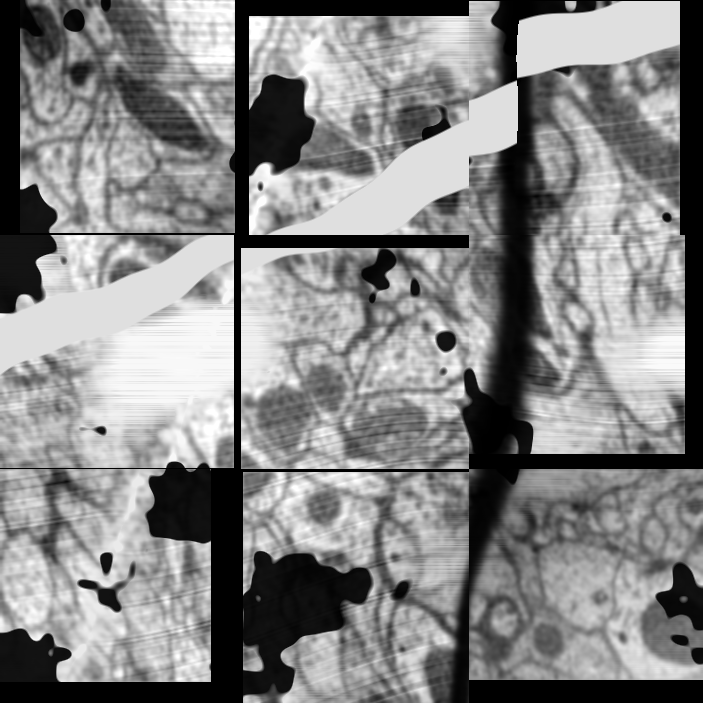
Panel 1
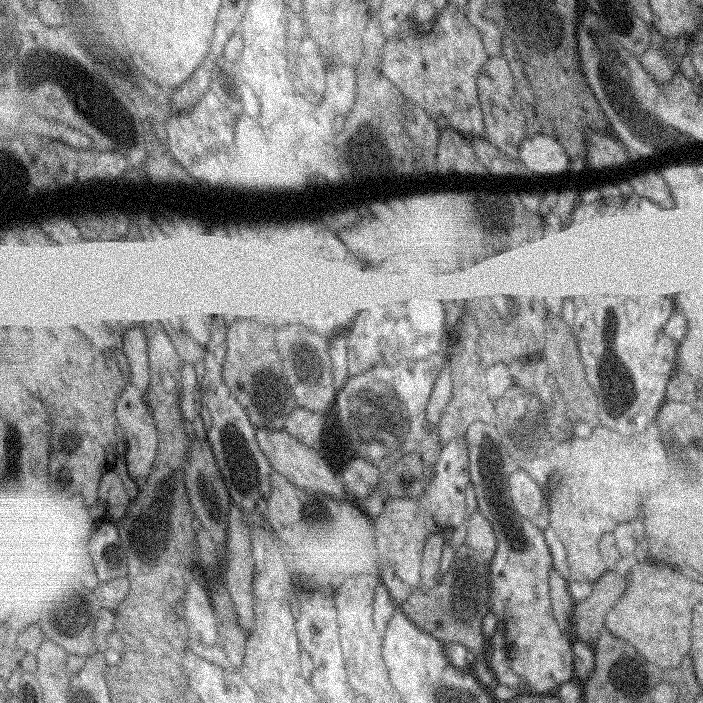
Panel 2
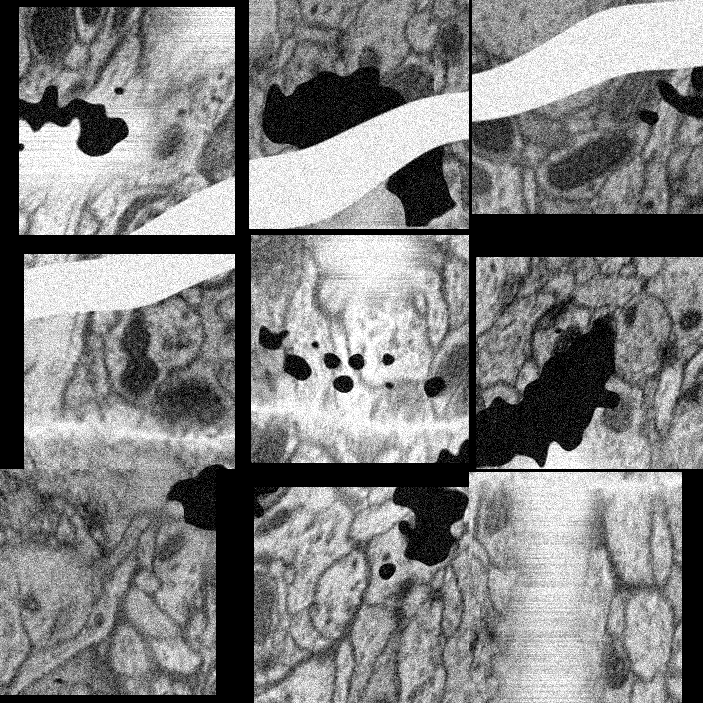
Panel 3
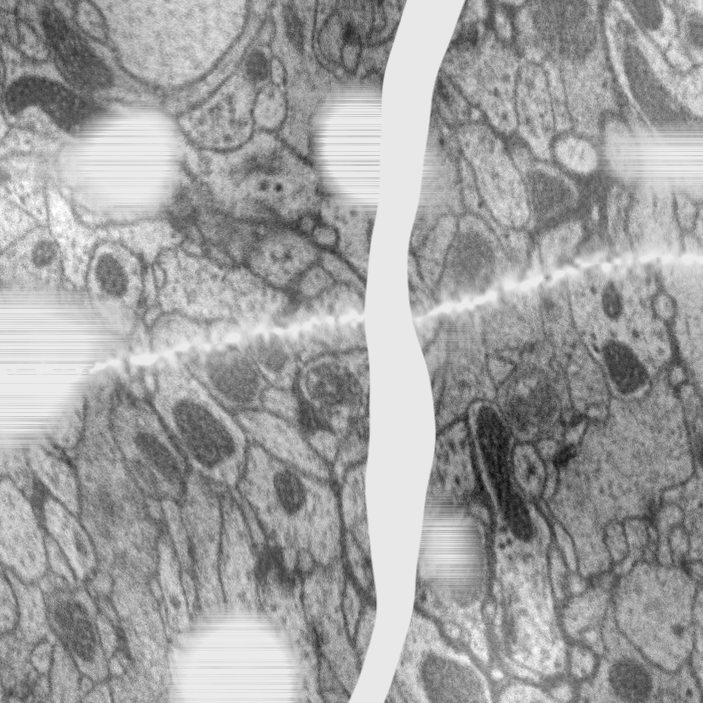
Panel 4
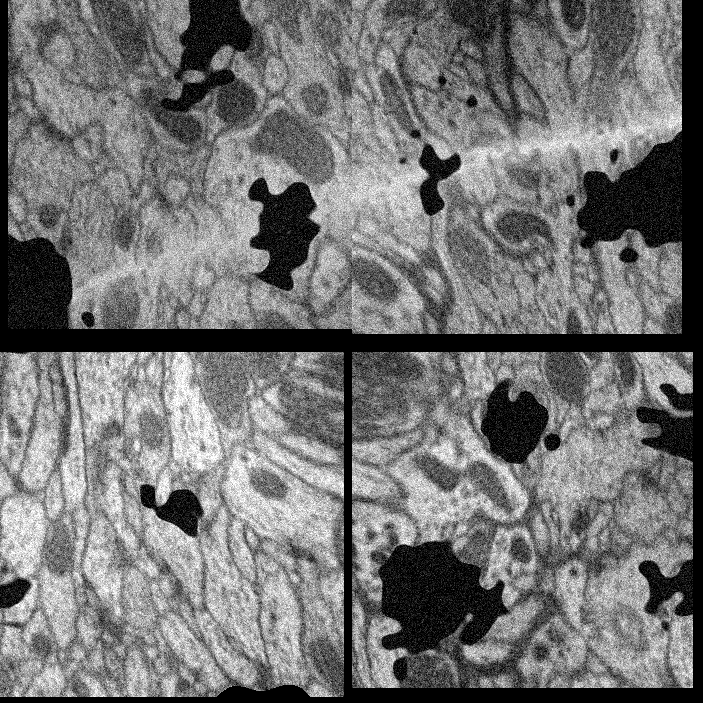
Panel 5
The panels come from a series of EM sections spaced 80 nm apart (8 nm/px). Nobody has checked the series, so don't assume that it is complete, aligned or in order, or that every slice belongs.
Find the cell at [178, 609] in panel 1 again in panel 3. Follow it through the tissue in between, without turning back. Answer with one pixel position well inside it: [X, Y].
[500, 582]

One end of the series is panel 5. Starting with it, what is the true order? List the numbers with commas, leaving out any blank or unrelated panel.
5, 3, 1, 4, 2

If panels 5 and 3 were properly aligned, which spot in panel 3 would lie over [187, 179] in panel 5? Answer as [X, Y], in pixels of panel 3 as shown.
[552, 275]

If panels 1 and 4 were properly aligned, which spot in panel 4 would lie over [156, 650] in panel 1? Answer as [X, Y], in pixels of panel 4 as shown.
[152, 653]

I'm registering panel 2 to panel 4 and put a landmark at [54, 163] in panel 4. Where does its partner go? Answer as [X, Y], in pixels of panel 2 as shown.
[74, 156]

